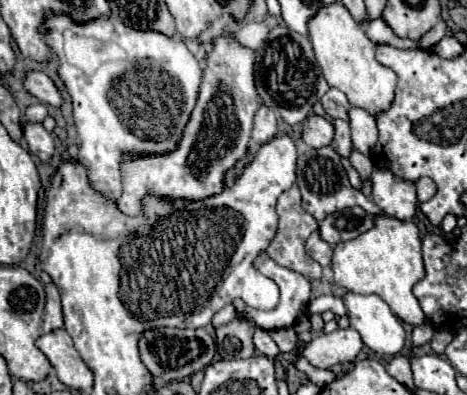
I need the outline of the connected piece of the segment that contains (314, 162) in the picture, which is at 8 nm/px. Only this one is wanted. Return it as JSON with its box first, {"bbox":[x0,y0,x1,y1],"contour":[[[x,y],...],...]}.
{"bbox":[297,146,381,224],"contour":[[[325,146],[325,148],[311,148],[307,152],[303,152],[299,156],[299,162],[297,162],[297,184],[299,184],[299,190],[301,190],[301,196],[303,196],[303,208],[315,216],[315,220],[321,224],[329,214],[337,212],[337,210],[343,210],[343,208],[351,208],[351,206],[361,206],[365,208],[369,214],[375,216],[375,212],[381,212],[361,190],[353,188],[347,180],[347,172],[341,164],[341,156],[331,148],[331,146]]]}

